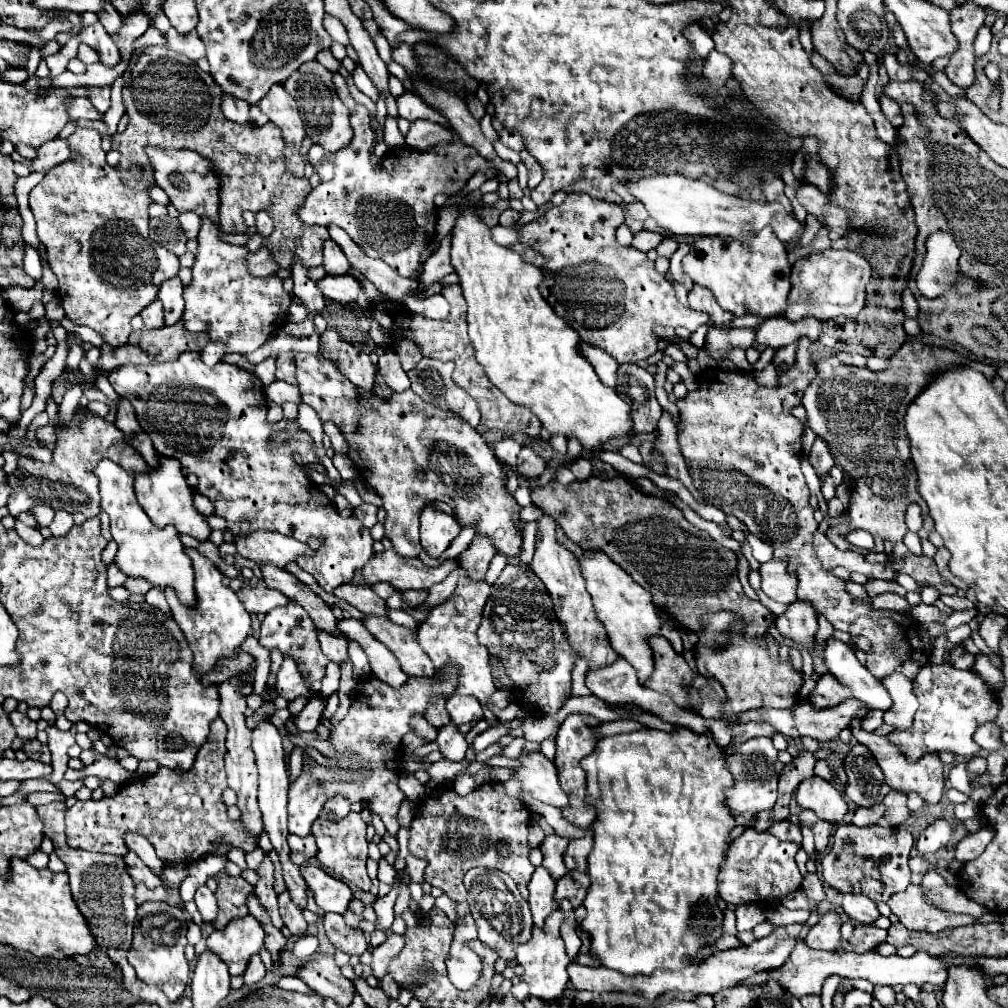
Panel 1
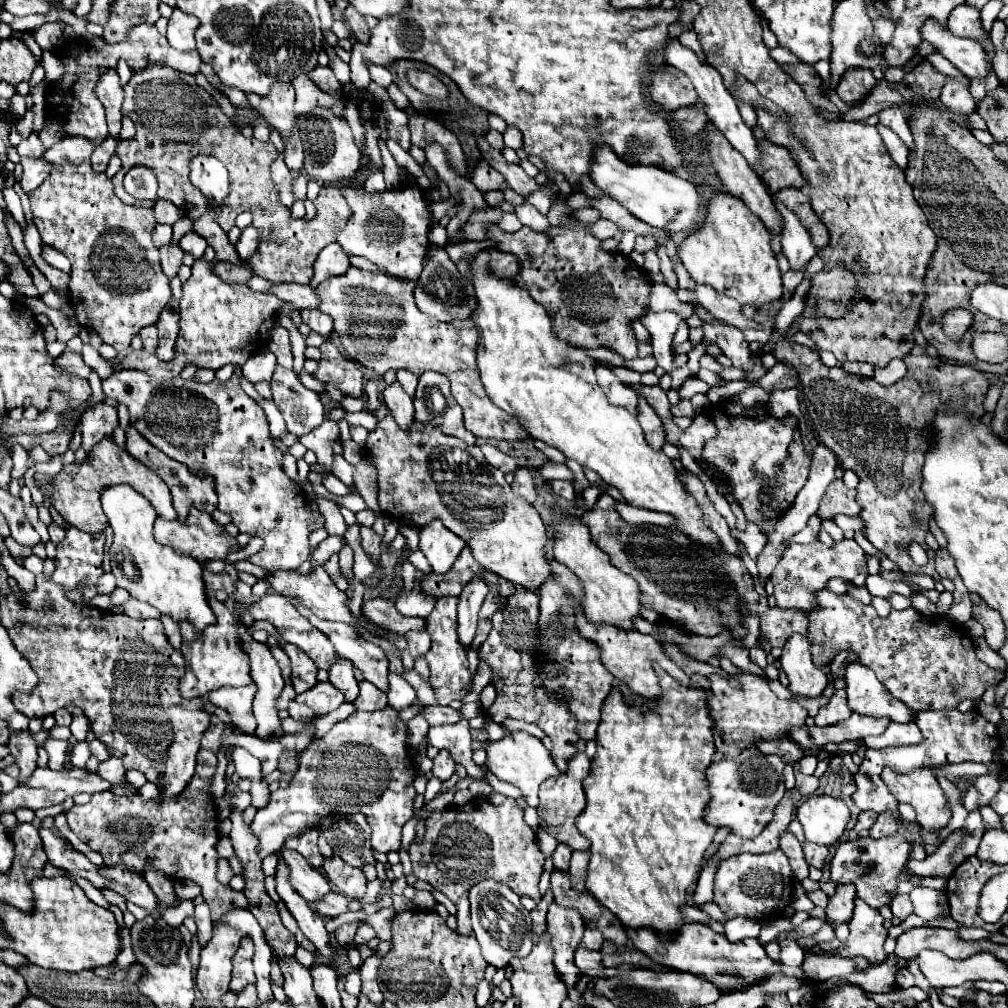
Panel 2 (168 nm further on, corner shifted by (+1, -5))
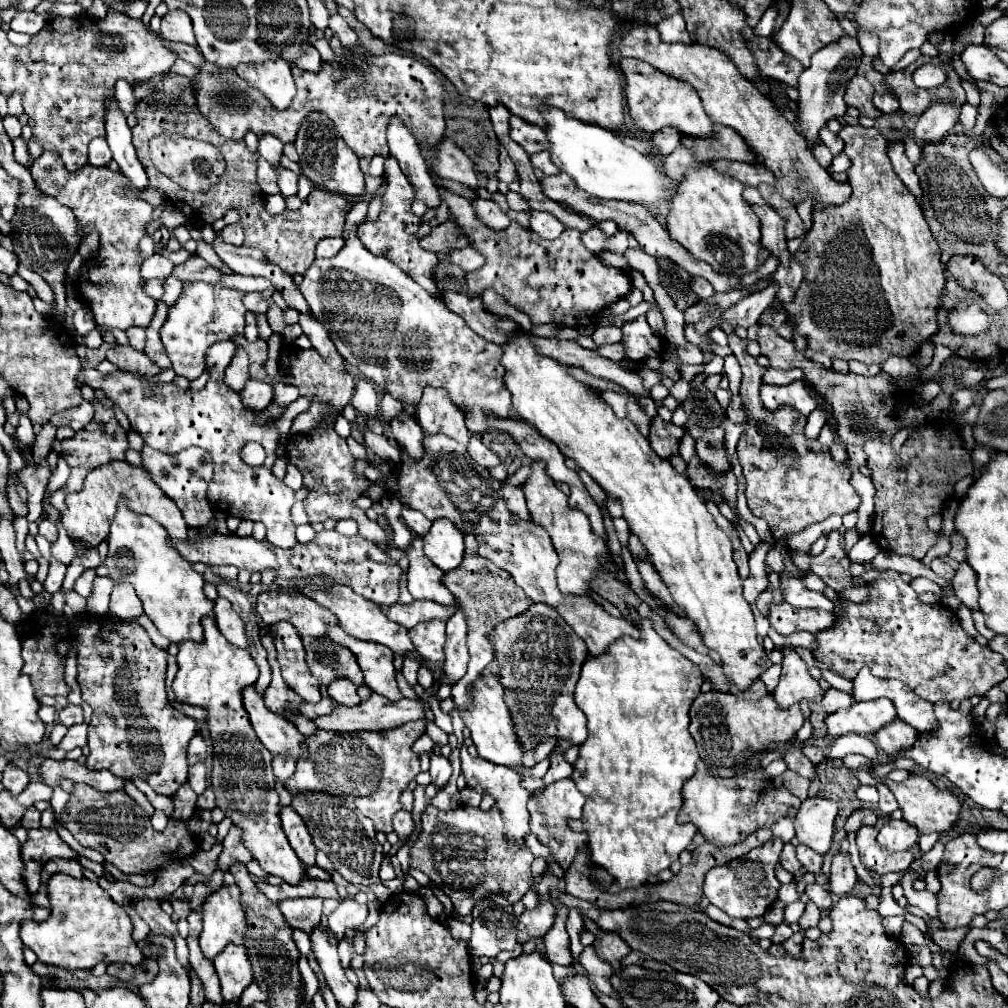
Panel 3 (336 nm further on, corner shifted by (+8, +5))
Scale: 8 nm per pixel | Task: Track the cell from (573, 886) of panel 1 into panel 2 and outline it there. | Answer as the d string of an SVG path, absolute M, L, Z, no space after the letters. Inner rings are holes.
M552 901L548 907L548 931L554 937L554 965L562 981L568 985L568 997L580 1005L586 1005L582 995L574 991L574 983L580 977L580 969L574 965L574 951L584 933L584 921L580 913L576 909L560 907L556 901Z

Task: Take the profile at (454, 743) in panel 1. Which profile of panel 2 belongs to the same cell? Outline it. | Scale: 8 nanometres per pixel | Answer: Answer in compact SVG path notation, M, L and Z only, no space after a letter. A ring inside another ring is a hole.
M440 749L440 753L434 757L434 767L432 767L432 773L434 773L438 779L446 781L446 779L450 779L450 777L452 777L454 767L456 767L456 763L452 761L450 751Z

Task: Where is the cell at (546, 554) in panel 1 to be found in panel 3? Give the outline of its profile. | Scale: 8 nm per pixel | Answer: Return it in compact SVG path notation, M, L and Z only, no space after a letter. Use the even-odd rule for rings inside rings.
M527 613L499 623L497 631L493 629L489 633L489 639L495 647L495 657L503 663L499 681L505 689L505 703L509 705L509 713L513 713L513 727L517 729L517 737L523 741L523 749L531 751L549 737L567 739L573 745L581 745L587 739L587 719L573 701L573 689L577 685L581 665L587 659L585 641L581 641L581 637L577 637L567 623L559 623L555 617L549 623L541 623L541 619L527 619Z

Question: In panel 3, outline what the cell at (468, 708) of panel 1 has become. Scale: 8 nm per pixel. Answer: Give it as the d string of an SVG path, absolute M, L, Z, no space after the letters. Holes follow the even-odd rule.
M373 693L367 701L355 705L355 707L341 707L335 705L333 713L327 715L329 719L323 719L323 725L317 725L319 729L333 731L333 733L357 733L357 731L383 731L383 729L393 729L397 725L403 725L407 721L415 721L425 717L425 707L429 707L425 701L411 701L411 699L401 699L397 703L391 703L389 699Z

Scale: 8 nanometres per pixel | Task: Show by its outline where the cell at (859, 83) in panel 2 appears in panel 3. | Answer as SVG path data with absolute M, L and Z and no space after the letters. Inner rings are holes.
M855 75L849 81L845 101L849 107L857 107L865 117L871 117L871 119L881 117L881 111L873 105L873 85L869 85L869 81L863 75Z

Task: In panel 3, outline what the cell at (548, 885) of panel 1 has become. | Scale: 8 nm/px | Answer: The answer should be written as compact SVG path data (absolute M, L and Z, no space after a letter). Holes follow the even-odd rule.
M543 901L533 911L525 911L521 917L517 918L518 942L524 944L529 939L543 937L553 925L553 913L555 913L555 907L549 901Z

